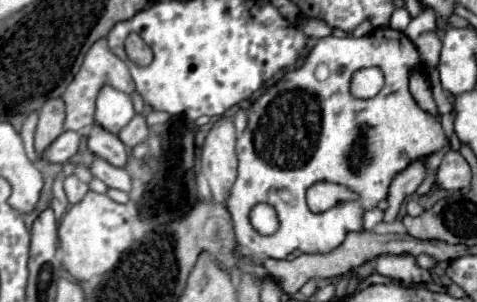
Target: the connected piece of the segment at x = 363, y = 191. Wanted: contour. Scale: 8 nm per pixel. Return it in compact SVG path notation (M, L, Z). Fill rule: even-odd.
M377 27L359 39L329 35L313 45L299 67L287 71L275 85L267 87L265 93L251 103L247 111L247 129L237 139L237 179L225 201L233 217L237 243L243 251L273 259L285 259L293 251L333 251L343 243L347 233L363 231L363 213L377 207L377 203L387 197L389 183L399 171L403 171L413 159L419 159L421 155L431 155L447 143L439 117L433 119L431 115L425 115L425 111L421 111L409 95L409 71L413 71L417 63L421 63L421 57L415 45L407 39L407 35L391 27ZM373 65L379 65L383 69L385 87L371 99L355 99L349 91L351 75L361 67ZM317 181L333 181L345 185L357 195L357 199L337 203L325 213L315 215L305 203L305 193ZM257 203L267 203L277 211L279 227L273 235L261 235L253 231L249 223L249 213Z

